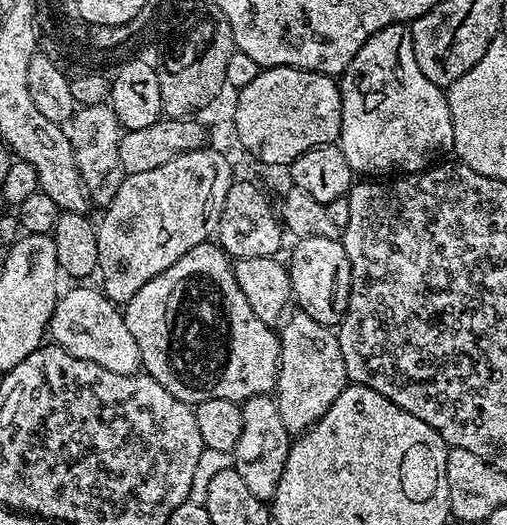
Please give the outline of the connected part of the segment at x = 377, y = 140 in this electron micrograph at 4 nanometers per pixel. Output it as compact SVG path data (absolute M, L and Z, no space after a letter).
M395 24L373 34L341 75L340 89L340 145L355 175L409 176L426 172L445 150L453 151L450 105L443 87L432 84L420 72L405 25Z

